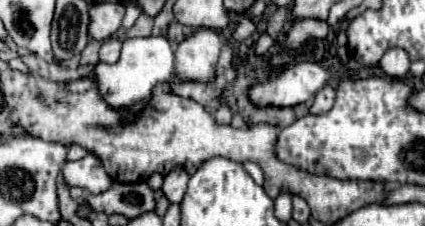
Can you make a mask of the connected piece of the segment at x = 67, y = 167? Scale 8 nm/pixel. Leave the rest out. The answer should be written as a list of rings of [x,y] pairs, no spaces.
[[[92,153],[78,161],[66,161],[62,165],[62,175],[70,187],[80,187],[90,193],[106,191],[112,185],[112,179],[108,179],[100,159],[96,159]]]

